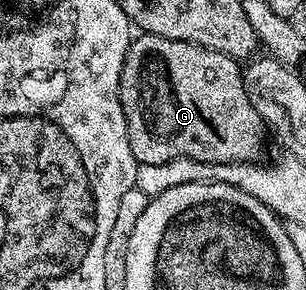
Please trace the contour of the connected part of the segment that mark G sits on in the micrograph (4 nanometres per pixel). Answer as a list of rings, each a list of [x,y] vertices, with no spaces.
[[[141,32],[130,41],[121,73],[121,104],[131,152],[143,166],[162,166],[177,158],[252,163],[267,135],[266,124],[245,91],[238,59],[154,34]]]

